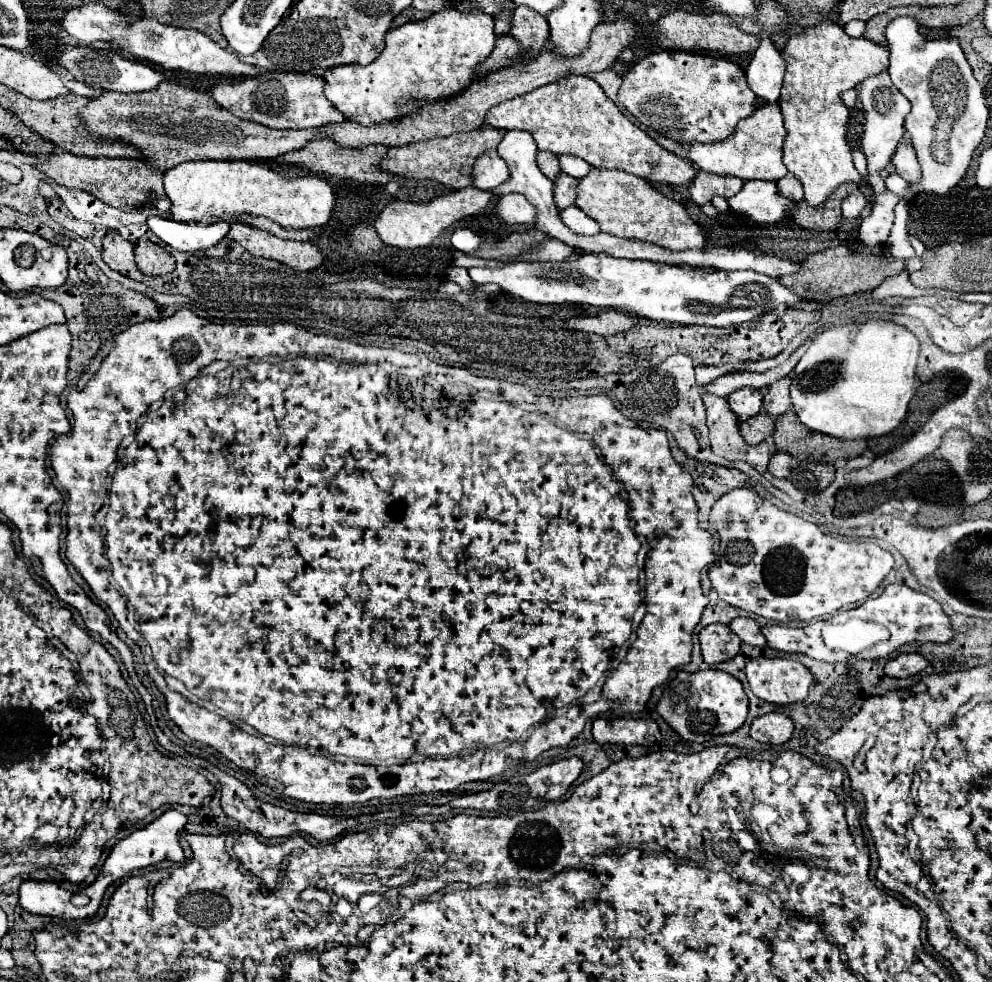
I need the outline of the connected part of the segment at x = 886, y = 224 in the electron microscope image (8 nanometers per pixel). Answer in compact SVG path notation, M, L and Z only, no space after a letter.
M890 191L876 195L870 215L866 219L862 219L862 223L860 223L860 229L858 229L860 243L868 243L868 245L884 245L886 243L892 221L894 221L894 205L898 201L900 199Z

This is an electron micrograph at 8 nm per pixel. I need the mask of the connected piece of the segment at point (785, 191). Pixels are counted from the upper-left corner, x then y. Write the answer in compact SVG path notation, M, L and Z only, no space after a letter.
M788 173L786 177L782 177L782 179L778 179L776 181L778 183L778 191L780 191L780 195L784 195L786 199L790 199L790 201L800 201L802 199L802 183L792 175L792 173Z

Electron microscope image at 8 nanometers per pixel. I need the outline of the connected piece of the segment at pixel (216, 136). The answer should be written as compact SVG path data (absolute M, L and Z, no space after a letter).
M164 81L150 93L98 93L80 109L82 125L92 135L110 141L124 141L142 153L142 161L156 171L168 171L184 161L196 159L246 159L268 161L304 147L318 129L278 131L254 121L244 121L224 111L208 91Z

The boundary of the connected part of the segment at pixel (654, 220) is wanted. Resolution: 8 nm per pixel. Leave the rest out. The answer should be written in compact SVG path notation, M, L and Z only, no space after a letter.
M592 169L578 183L576 205L592 217L604 233L626 239L648 241L672 251L702 249L706 245L706 233L694 223L682 203L656 191L646 179L608 169Z

